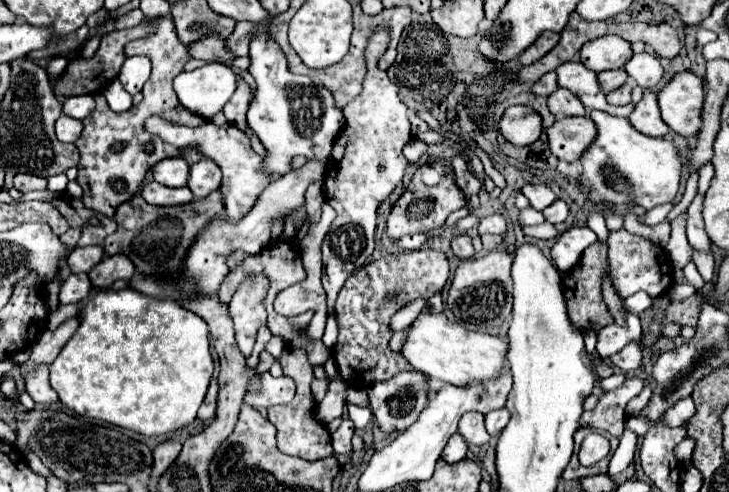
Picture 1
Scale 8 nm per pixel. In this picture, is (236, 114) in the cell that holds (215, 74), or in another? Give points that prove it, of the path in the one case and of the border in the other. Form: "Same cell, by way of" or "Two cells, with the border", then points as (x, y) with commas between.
Two cells, with the border (222, 111), (223, 107), (225, 106), (225, 103), (229, 101), (229, 99), (233, 96), (233, 93), (235, 93), (235, 89), (237, 88), (236, 74)

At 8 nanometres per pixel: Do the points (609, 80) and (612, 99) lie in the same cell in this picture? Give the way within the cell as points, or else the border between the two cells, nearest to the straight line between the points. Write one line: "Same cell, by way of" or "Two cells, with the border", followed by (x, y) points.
Two cells, with the border (606, 94), (610, 93), (611, 91), (615, 91), (615, 89), (619, 89), (619, 87), (626, 85), (630, 81)

